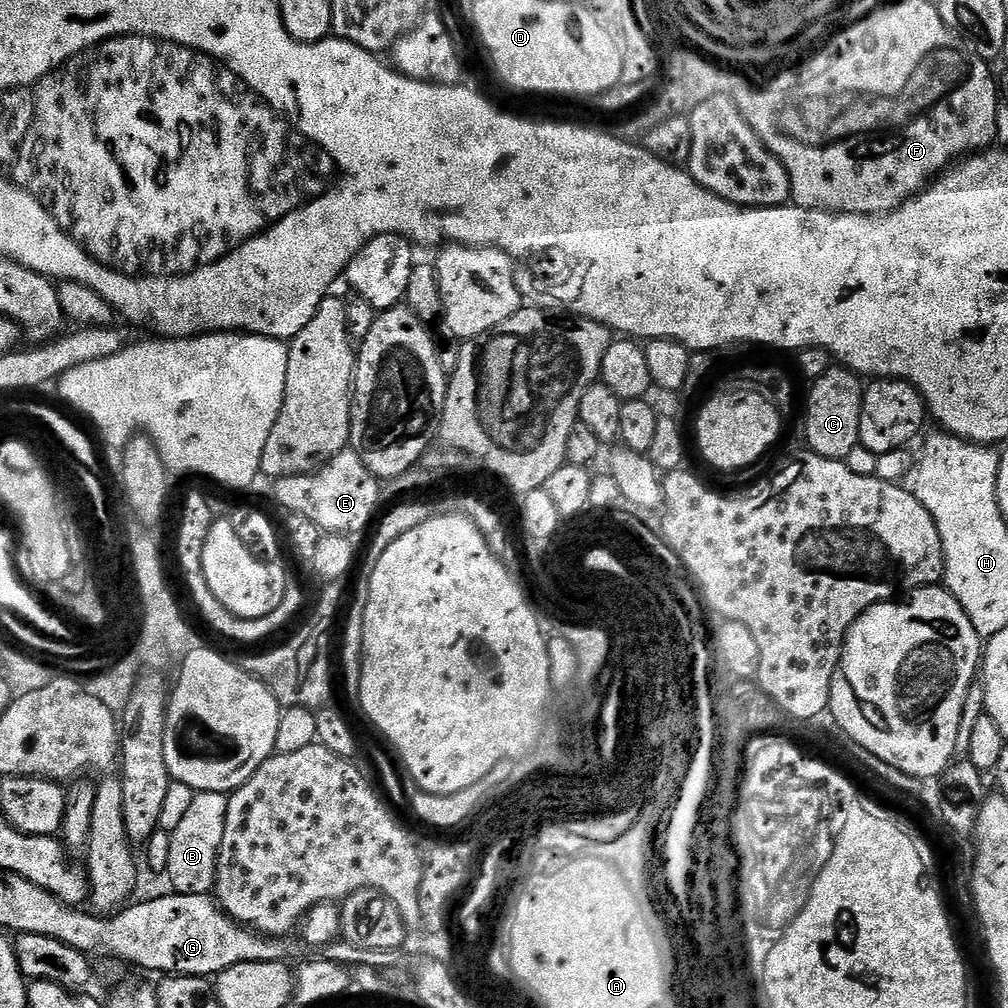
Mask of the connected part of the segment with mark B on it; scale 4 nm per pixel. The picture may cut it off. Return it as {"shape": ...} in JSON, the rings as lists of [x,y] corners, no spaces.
{"shape":[[[197,792],[189,811],[172,833],[170,853],[165,872],[175,895],[209,895],[216,884],[217,852],[221,848],[226,824],[228,796],[222,792]]]}

